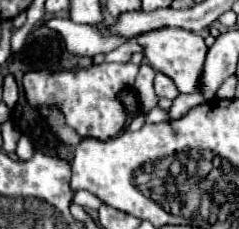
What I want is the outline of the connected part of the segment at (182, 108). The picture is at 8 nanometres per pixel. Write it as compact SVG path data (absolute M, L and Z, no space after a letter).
M193 92L193 94L179 94L173 100L171 108L167 110L167 116L169 116L169 120L177 120L183 114L187 114L191 108L195 108L195 106L199 106L203 102L205 102L205 98L201 94L197 94L197 92Z

